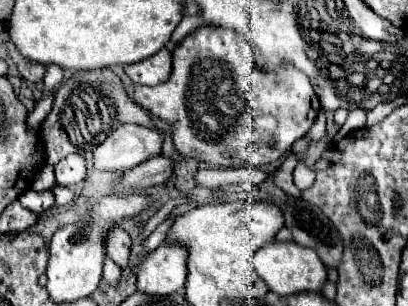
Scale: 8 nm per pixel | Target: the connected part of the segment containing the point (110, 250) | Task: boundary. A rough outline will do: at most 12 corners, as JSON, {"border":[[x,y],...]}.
{"border":[[122,228],[106,234],[106,256],[124,268],[130,236]]}

